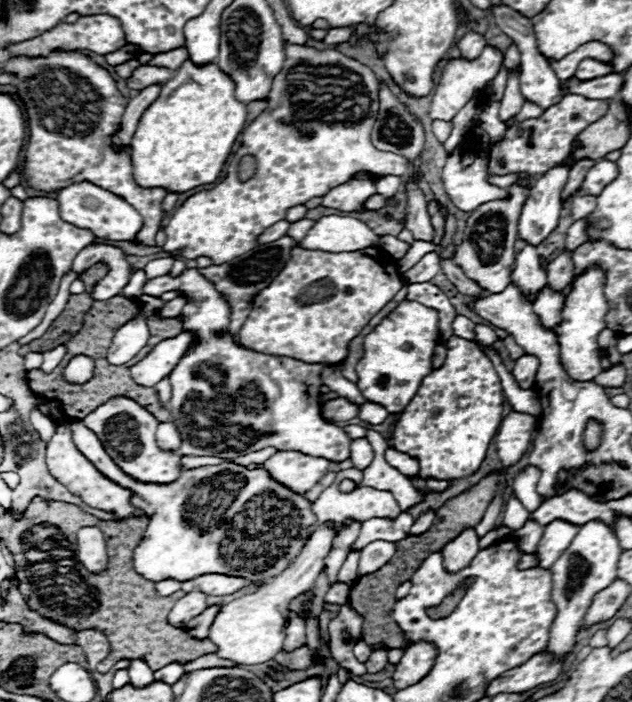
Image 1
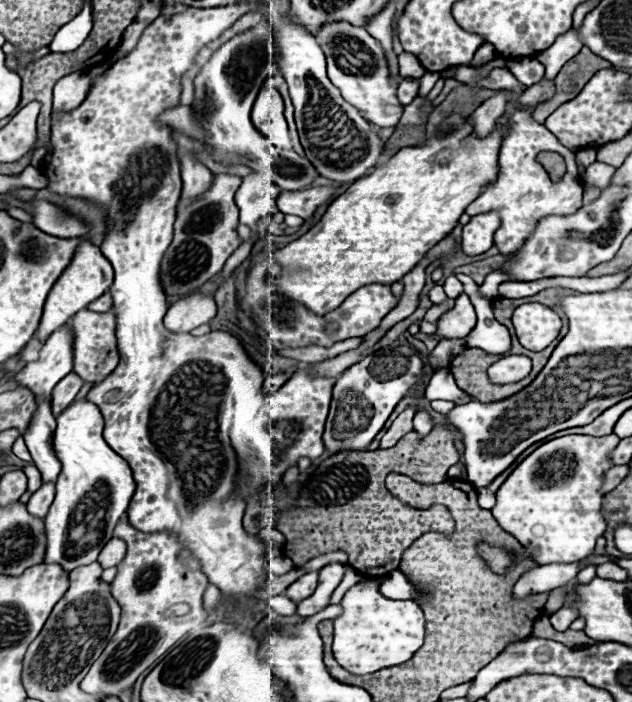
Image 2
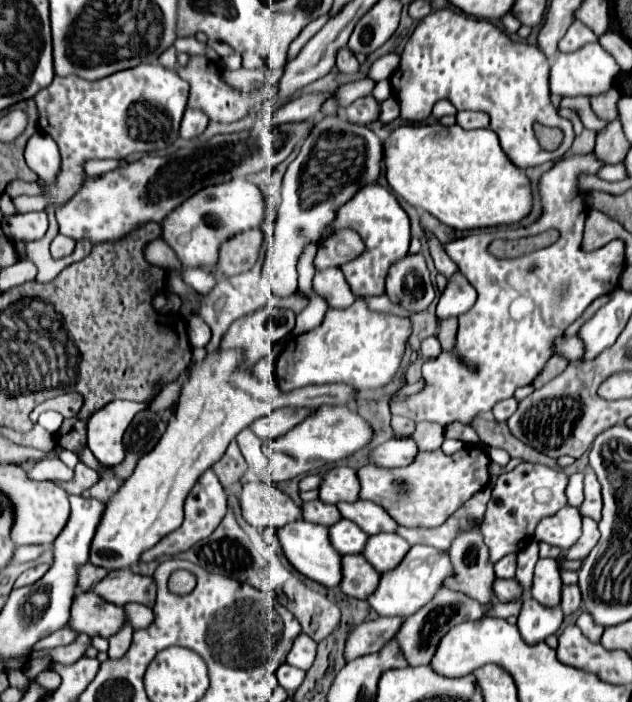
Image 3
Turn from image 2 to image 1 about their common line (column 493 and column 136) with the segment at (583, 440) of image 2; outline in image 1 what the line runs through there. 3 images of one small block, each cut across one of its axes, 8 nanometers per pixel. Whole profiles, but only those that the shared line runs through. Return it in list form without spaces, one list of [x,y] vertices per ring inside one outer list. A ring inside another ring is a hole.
[[[58,424],[56,432],[48,444],[48,454],[46,454],[46,464],[48,470],[62,482],[68,486],[68,490],[76,496],[80,496],[88,506],[92,508],[100,508],[100,510],[108,510],[114,512],[116,518],[126,518],[128,514],[144,514],[140,508],[134,508],[130,504],[130,490],[120,488],[114,482],[108,482],[108,478],[102,478],[102,474],[98,474],[98,470],[94,468],[94,464],[90,460],[86,460],[86,456],[82,456],[80,450],[74,448],[72,444],[72,436],[68,426]]]

